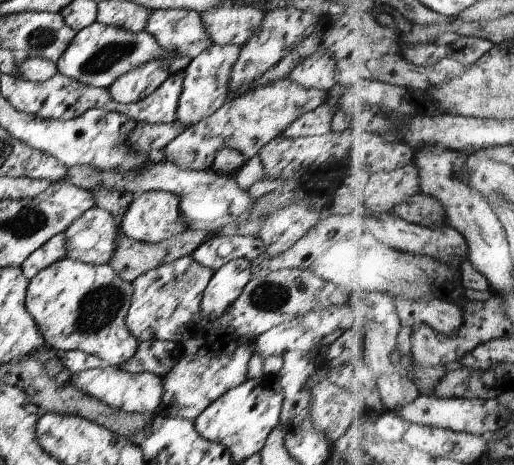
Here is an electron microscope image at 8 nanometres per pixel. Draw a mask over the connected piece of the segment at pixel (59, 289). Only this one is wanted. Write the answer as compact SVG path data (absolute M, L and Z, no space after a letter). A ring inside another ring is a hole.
M65 256L28 279L24 298L25 310L28 310L42 340L51 350L80 350L98 356L104 366L118 367L133 356L138 345L138 342L128 333L124 323L131 291L130 283L121 280L108 264L92 265Z

